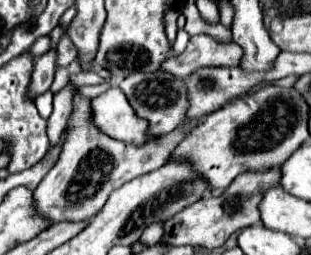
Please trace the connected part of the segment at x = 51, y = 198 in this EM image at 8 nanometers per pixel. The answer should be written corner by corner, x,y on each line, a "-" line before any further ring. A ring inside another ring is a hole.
74,90
72,94
72,108
74,110
66,126
66,140
62,144
62,152
52,170
42,178
42,182
34,190
38,210
42,210
42,214
46,214
46,218
50,218
52,222
84,220
84,216
98,214
112,190
120,188
132,178
138,178
166,164
174,148
188,134
188,126
178,126
162,138
154,138
144,144
130,144
110,138
98,130
98,126
92,122
90,98
82,96
78,90

